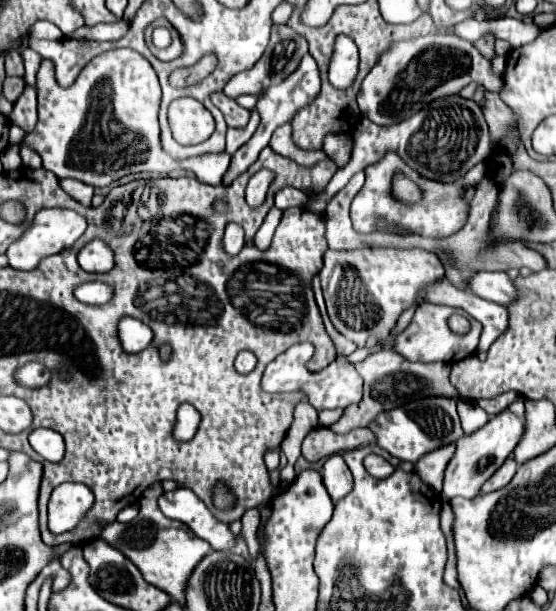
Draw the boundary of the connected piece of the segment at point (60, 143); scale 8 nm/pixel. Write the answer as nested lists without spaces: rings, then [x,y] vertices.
[[[111,50],[93,58],[87,68],[83,68],[81,76],[69,86],[63,88],[55,80],[55,64],[51,60],[43,60],[37,76],[37,92],[39,92],[39,122],[33,134],[25,136],[25,142],[33,146],[43,158],[43,168],[51,170],[59,178],[75,178],[89,186],[103,188],[111,182],[119,180],[125,174],[133,172],[159,172],[171,174],[175,170],[189,170],[205,184],[221,184],[223,174],[229,168],[229,154],[203,154],[195,158],[175,160],[167,156],[161,146],[161,132],[157,122],[159,112],[159,80],[153,66],[133,50]]]

